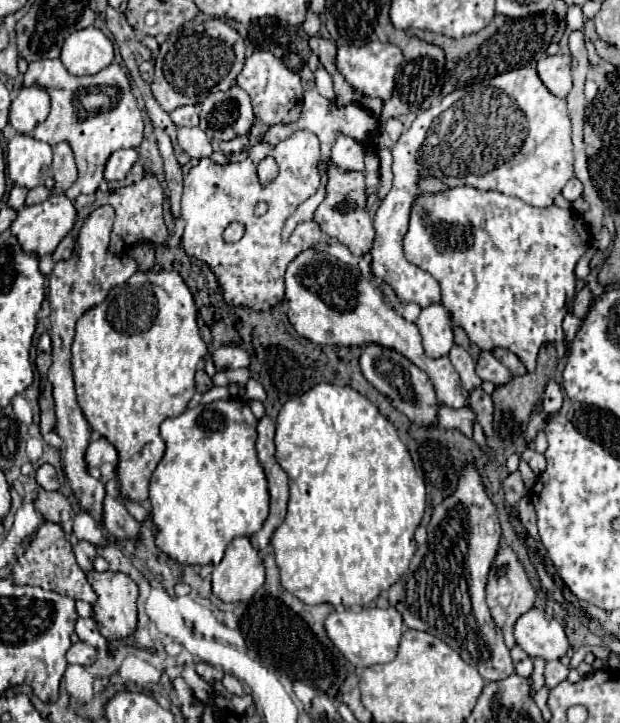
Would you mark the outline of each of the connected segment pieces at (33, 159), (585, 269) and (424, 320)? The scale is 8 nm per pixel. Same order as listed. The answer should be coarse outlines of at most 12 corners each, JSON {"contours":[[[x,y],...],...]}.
{"contours":[[[16,135],[8,173],[16,185],[38,187],[50,175],[52,147]],[[588,247],[577,263],[577,280],[584,280],[590,273],[589,263],[595,250]],[[442,303],[422,309],[416,325],[428,357],[454,345],[452,315]]]}

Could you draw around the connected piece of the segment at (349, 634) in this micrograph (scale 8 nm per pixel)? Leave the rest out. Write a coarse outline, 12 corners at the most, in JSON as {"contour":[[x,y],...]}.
{"contour":[[394,607],[334,611],[326,633],[358,669],[396,657]]}

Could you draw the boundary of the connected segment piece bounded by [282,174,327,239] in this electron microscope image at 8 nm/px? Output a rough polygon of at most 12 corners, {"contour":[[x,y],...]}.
{"contour":[[327,175],[316,194],[300,204],[287,219],[282,237],[290,237],[296,225],[314,219],[326,196]]}

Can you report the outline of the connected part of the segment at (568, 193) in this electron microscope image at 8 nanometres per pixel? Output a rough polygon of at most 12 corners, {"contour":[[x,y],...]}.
{"contour":[[570,179],[562,189],[570,203],[582,197],[582,183]]}

